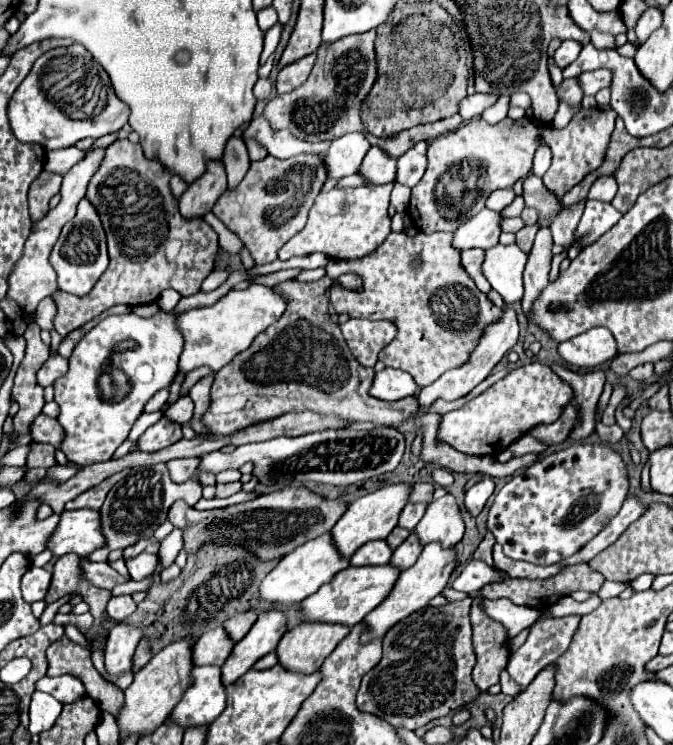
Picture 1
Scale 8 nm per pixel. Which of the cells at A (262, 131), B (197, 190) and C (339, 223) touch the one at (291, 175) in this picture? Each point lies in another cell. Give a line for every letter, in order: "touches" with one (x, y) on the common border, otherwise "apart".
A: touches (294, 155)
B: touches (218, 198)
C: touches (301, 229)

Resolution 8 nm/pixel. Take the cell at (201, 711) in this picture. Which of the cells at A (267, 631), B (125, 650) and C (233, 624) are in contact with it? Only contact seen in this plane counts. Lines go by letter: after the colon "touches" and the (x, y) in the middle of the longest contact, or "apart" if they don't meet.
A: touches (220, 678)
B: apart
C: apart

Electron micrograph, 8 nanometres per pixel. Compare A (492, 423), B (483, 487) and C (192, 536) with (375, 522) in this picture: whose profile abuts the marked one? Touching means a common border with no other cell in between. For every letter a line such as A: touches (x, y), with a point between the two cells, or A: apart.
A: apart
B: apart
C: touches (338, 518)

